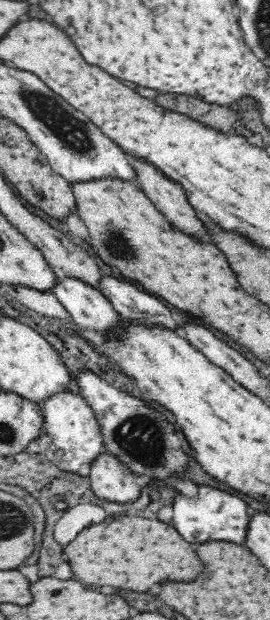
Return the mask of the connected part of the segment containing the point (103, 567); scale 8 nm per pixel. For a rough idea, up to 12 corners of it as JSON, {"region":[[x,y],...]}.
{"region":[[107,517],[64,549],[91,585],[145,591],[193,581],[175,527]]}

